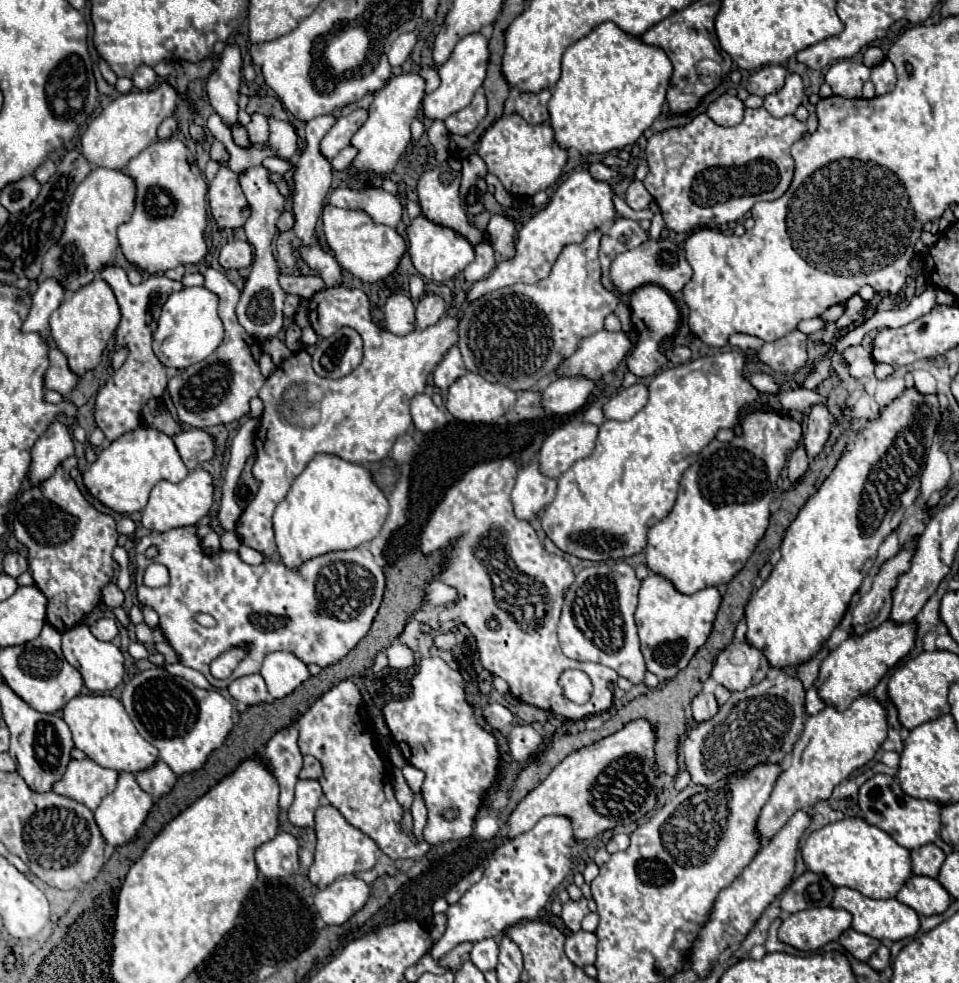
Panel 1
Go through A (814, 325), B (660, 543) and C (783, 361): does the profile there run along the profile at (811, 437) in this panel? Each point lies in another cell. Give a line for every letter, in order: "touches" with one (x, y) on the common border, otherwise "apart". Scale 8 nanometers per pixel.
A: apart
B: touches (802, 432)
C: apart

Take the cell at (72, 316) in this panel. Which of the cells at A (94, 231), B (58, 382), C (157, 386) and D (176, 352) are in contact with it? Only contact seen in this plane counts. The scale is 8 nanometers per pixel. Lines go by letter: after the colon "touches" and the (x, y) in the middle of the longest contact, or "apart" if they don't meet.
A: touches (83, 285)
B: touches (65, 357)
C: touches (117, 303)
D: apart

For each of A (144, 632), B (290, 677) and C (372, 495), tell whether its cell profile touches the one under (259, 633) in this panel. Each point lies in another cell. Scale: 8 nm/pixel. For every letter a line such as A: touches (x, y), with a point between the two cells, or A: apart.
A: touches (162, 634)
B: touches (285, 651)
C: touches (315, 556)

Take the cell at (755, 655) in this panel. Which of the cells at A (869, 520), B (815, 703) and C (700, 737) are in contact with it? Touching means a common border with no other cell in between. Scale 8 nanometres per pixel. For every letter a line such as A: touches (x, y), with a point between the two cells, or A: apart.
A: touches (761, 651)
B: apart
C: touches (751, 685)

